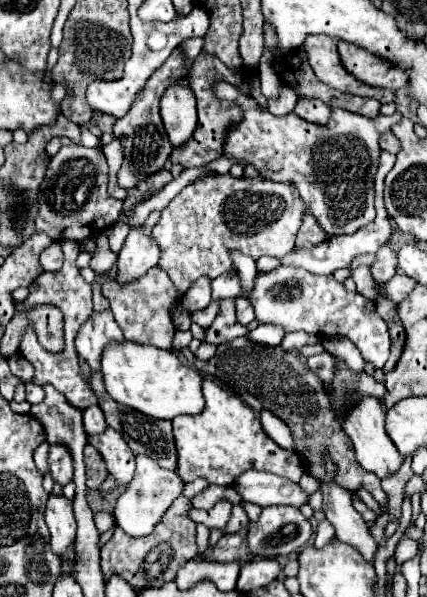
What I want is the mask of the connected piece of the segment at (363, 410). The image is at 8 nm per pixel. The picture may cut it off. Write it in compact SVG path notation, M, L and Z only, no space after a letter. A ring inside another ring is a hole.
M365 398L363 402L359 402L349 412L349 416L343 420L343 430L349 434L349 438L355 446L357 462L365 470L373 472L377 478L383 480L401 468L403 456L399 454L399 450L393 446L393 442L385 434L385 410L383 410L383 404L379 402L379 398Z

